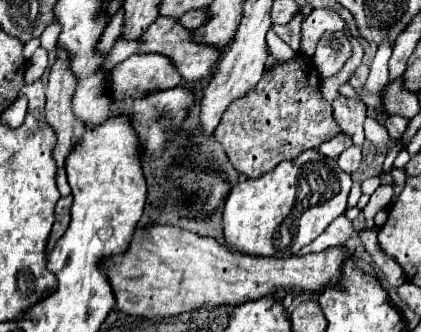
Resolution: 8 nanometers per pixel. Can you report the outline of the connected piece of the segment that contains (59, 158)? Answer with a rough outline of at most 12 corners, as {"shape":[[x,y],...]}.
{"shape":[[57,49],[45,87],[45,119],[57,133],[59,169],[85,129],[71,115],[75,79]]}

